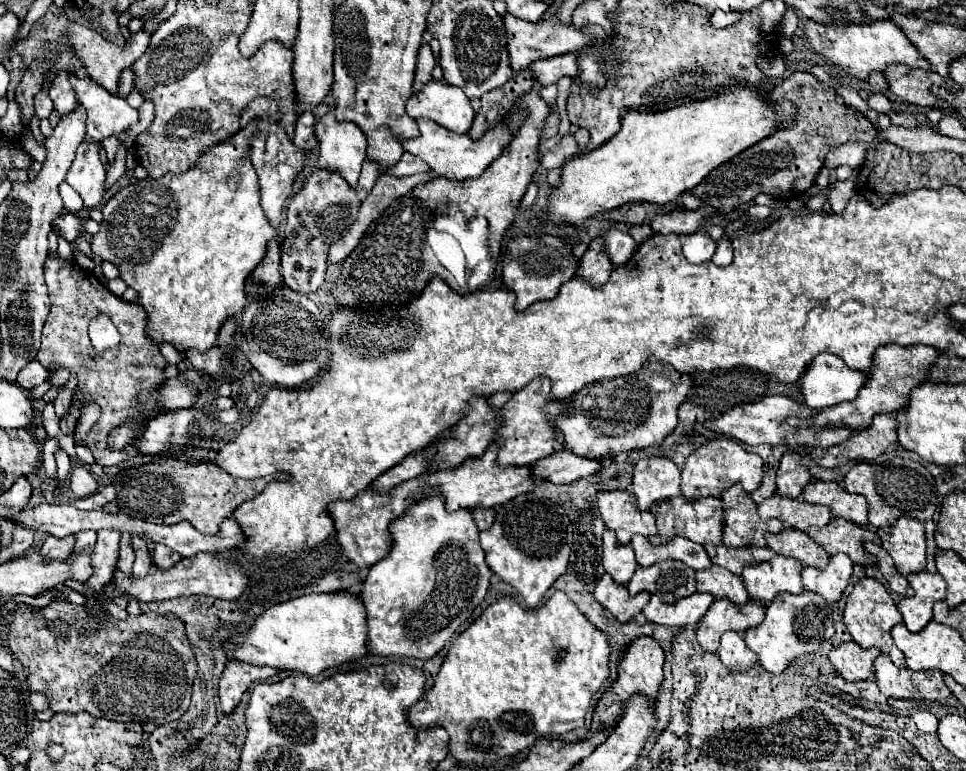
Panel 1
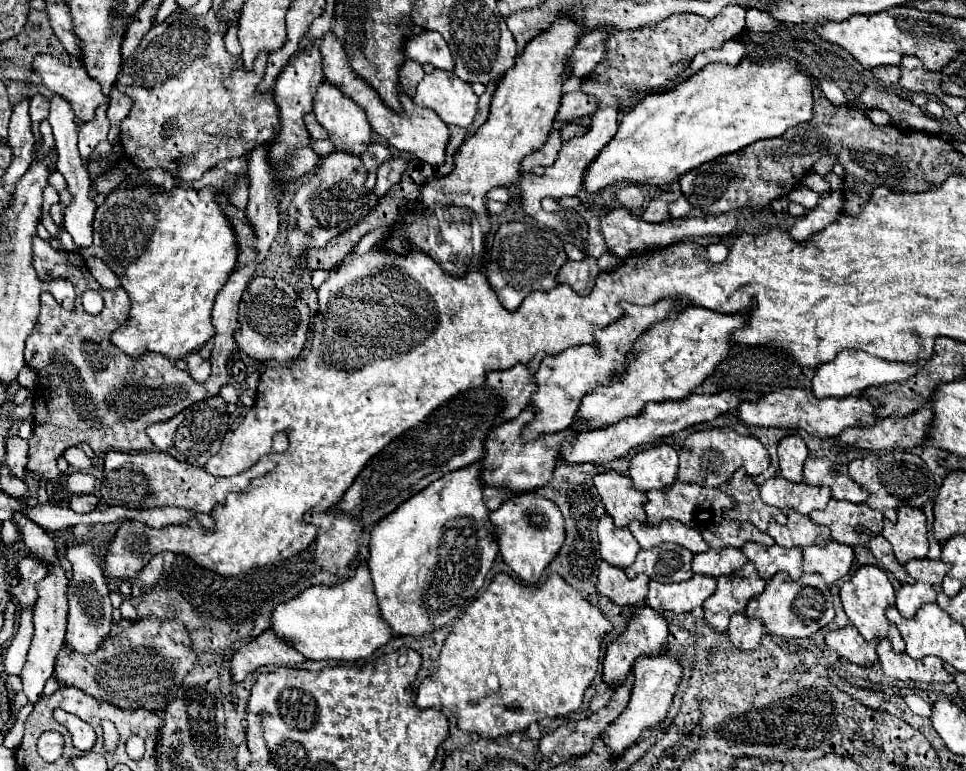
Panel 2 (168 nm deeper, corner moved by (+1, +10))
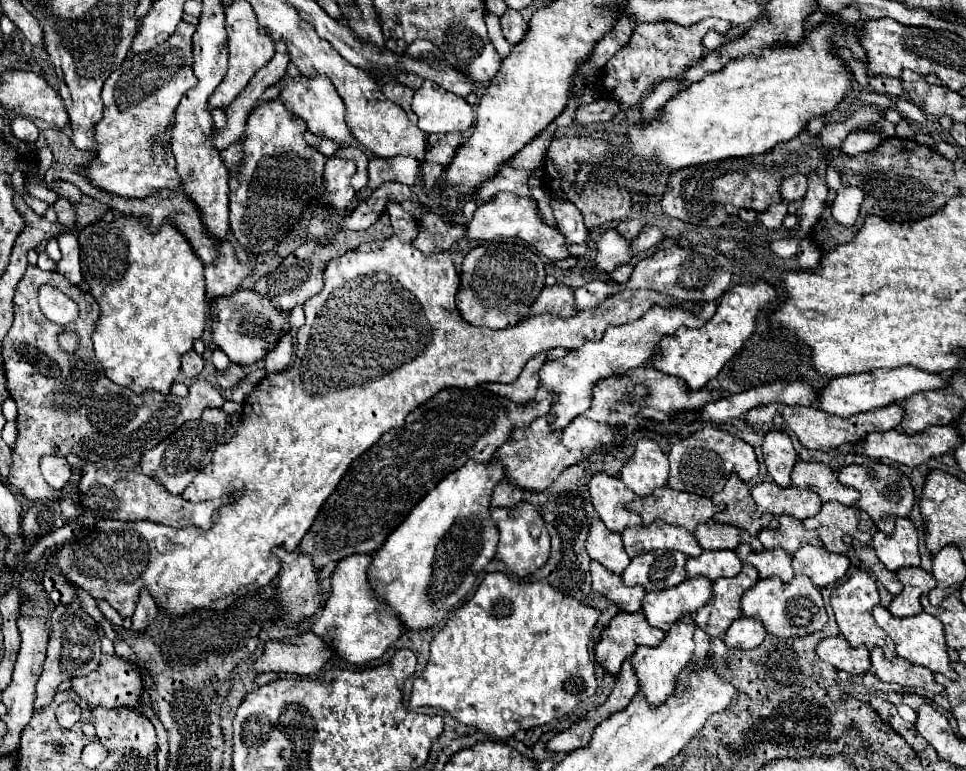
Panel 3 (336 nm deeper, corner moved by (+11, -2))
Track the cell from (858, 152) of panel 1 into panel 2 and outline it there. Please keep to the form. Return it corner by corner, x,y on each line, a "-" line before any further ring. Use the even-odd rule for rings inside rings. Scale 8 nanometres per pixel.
825,155
825,157
821,157
821,159
815,163
815,169
811,169
811,173
827,175
827,173
833,169
835,161
837,161
837,157
833,157
833,155

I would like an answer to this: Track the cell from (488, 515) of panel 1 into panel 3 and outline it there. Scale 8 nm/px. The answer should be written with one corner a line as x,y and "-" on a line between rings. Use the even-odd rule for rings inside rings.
503,479
495,491
493,491
493,497
491,497
491,507
513,507
517,505
519,501
523,501
525,497
525,491
519,489
517,485
509,483
507,479

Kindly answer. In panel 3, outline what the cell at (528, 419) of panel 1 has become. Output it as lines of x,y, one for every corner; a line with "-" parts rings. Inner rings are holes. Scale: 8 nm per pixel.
699,303
697,307
699,307
699,313
693,309
679,307
679,305
671,305
667,309
655,305
637,321
619,325
619,327
611,327
609,331
605,331
601,341
587,341
583,347
571,351
567,357
547,361
541,367
539,377
541,377
541,385
551,387
551,391
557,395
557,401
553,403
553,411
557,417
551,427
563,429
577,415
585,413
591,405
591,397
593,397
591,389
593,389
593,385
597,385
597,381
607,379
611,375
623,375
629,369
645,365
651,359
651,355
655,353
661,337
673,335
679,327
689,327
689,329
703,327
715,315
715,309
717,309
715,303

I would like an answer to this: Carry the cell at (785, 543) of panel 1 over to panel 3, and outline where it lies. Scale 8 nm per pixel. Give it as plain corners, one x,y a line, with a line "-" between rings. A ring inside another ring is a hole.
781,515
779,517
779,527
777,529
761,529
759,541
763,547
783,547
787,553
795,553
801,545
811,543
811,545
821,545
819,533
809,531
803,527
799,519
793,519
791,515

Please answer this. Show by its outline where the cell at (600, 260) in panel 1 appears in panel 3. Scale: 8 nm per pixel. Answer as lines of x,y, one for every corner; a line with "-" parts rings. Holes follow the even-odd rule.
563,285
545,287
543,293
537,297
537,301
531,307
531,315
559,315
559,317
571,317
575,313
575,301
573,301
573,289

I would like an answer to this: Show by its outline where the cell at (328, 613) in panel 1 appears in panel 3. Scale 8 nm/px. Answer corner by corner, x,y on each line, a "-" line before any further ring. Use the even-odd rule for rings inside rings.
349,555
337,563
323,615
311,627
313,633
325,637
327,641
331,641
331,645
335,645
339,657
353,665
361,665
381,657
403,633
403,625
397,613
373,593
367,577
369,567
371,555

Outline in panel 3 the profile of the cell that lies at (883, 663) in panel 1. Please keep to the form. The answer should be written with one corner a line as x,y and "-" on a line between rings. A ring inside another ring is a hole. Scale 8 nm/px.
875,647
871,651
871,663
875,667
877,677
885,683
897,683
903,687
917,687
917,689
925,689
931,693
943,693
945,691
941,685
937,685
933,681
933,673
927,667
915,665
915,663
901,659
901,657
885,659
885,655
879,647

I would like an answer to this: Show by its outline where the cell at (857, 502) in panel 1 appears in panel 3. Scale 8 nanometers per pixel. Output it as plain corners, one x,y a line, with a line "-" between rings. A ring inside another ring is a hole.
797,461
791,473
791,483
797,487
813,489
819,493
821,501
839,501
843,505
855,505
859,499
857,489
845,487
837,481
831,467
819,461

